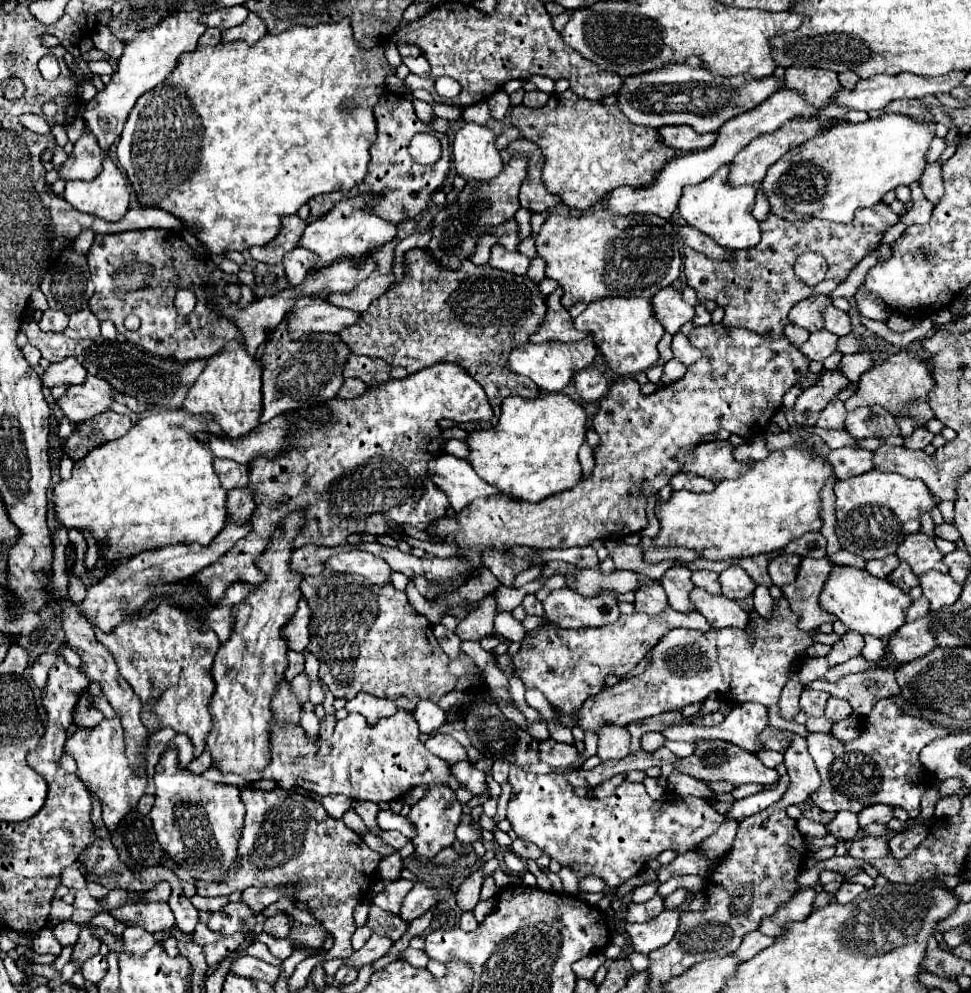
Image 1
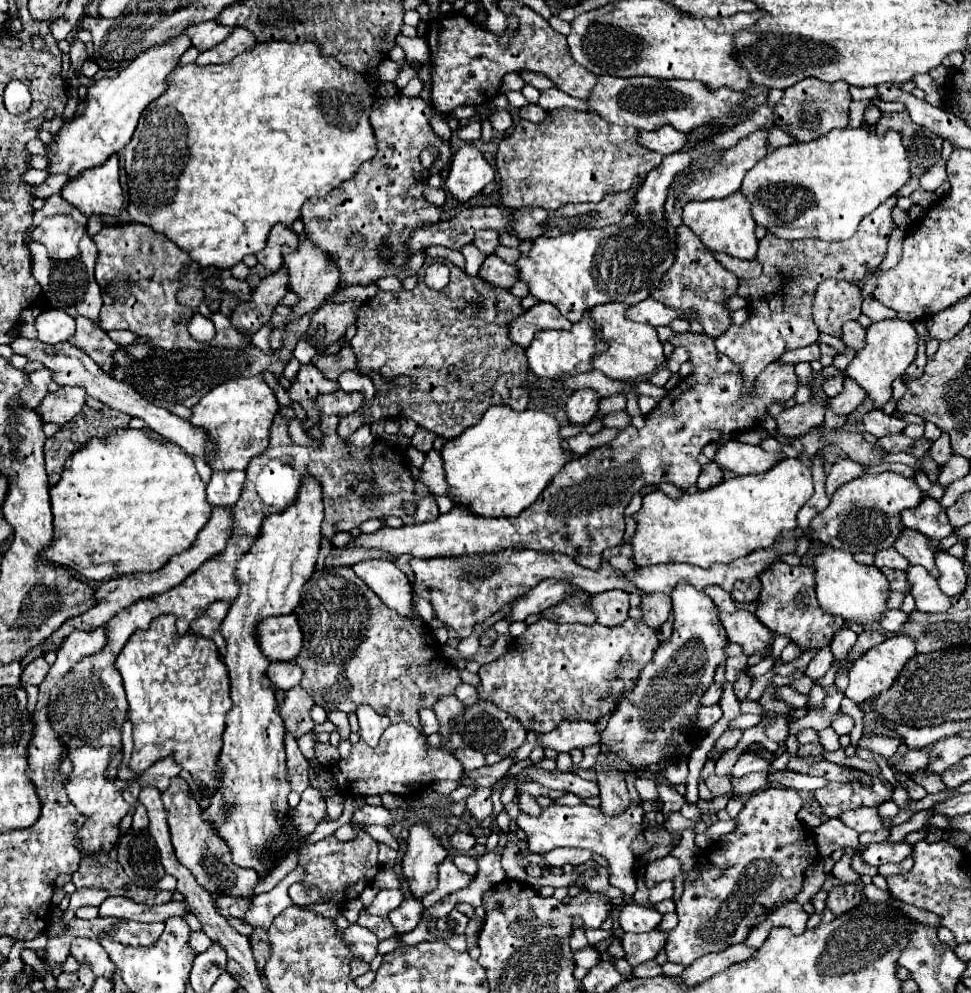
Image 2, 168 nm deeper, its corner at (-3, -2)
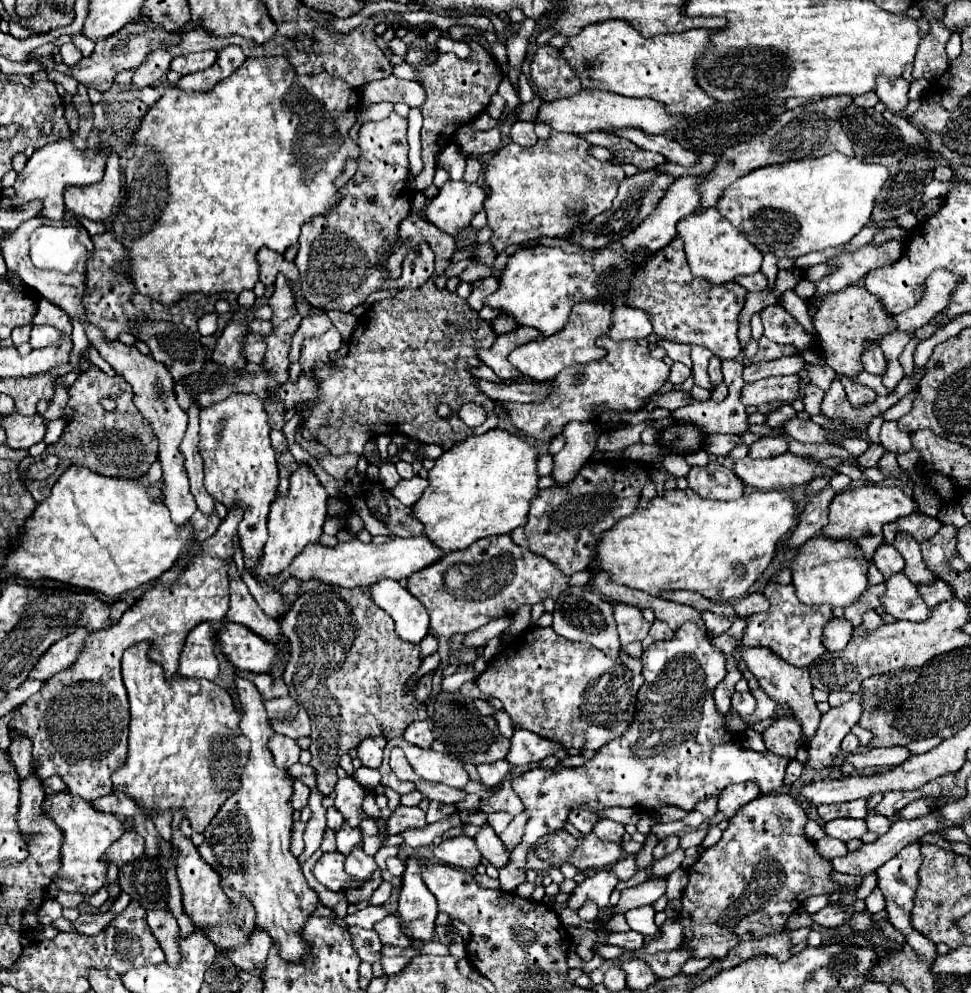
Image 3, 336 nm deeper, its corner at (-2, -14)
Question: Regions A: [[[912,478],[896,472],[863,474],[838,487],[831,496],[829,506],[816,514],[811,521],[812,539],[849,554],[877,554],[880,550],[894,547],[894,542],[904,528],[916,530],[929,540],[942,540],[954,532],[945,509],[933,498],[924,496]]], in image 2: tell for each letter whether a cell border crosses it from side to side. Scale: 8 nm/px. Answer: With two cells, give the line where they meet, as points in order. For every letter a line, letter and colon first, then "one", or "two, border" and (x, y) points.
A: two, border (924, 496), (915, 507), (905, 509), (899, 515), (900, 522), (905, 527)

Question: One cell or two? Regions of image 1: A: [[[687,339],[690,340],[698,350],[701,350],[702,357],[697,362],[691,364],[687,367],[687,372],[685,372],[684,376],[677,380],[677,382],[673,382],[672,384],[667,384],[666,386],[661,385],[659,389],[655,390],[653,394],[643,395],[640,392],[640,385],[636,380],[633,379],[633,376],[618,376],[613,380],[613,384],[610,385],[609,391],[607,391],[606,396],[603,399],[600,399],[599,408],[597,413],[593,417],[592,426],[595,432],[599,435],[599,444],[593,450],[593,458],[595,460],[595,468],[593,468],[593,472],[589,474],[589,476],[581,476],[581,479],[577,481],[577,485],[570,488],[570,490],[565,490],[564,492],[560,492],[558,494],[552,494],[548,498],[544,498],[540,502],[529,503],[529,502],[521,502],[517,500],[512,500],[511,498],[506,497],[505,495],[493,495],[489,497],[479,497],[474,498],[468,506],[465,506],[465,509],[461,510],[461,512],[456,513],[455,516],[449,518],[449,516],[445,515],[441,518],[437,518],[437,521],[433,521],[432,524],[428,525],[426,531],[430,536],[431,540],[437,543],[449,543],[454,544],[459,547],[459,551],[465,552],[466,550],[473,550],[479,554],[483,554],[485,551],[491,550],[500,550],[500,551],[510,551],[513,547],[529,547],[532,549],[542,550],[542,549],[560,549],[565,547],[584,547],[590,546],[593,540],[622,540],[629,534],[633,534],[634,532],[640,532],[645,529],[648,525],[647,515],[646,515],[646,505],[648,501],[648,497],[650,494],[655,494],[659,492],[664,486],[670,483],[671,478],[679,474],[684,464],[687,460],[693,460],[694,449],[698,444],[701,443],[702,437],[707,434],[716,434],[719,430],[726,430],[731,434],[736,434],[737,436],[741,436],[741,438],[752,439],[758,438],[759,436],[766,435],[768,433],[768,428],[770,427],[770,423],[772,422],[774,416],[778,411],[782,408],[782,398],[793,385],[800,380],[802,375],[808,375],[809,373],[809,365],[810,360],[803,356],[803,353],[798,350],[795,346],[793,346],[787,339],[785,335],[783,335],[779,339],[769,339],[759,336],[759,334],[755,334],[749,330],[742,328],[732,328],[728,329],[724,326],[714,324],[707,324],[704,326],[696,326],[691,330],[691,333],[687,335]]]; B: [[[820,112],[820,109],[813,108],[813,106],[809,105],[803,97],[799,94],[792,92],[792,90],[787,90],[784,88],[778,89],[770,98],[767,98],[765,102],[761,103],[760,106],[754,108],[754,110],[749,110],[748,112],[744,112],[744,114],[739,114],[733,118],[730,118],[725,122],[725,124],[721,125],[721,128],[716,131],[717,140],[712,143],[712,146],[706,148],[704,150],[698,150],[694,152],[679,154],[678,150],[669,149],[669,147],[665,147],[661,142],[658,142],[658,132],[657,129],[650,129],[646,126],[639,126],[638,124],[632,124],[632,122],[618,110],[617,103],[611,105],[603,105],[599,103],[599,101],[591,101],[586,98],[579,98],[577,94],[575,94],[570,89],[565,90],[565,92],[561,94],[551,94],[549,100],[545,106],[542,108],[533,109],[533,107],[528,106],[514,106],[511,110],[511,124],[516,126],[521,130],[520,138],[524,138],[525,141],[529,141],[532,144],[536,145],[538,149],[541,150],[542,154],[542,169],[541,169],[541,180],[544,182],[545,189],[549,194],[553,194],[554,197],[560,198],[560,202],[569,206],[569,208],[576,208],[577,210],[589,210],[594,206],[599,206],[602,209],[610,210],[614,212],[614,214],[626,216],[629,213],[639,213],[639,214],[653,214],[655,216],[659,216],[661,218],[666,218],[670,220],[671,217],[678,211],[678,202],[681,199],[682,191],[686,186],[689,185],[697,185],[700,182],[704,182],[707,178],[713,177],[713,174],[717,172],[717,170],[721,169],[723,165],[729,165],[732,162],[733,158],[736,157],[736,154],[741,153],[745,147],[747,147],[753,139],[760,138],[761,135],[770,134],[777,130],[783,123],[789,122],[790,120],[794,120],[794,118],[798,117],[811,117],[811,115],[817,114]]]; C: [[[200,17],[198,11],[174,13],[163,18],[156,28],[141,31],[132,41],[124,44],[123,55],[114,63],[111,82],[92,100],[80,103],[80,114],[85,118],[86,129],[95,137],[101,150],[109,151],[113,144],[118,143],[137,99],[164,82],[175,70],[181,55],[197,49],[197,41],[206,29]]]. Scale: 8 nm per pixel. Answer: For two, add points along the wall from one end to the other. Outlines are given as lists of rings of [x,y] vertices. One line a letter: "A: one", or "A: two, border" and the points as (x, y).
A: one
B: two, border (679, 154), (673, 157), (648, 185), (621, 185), (614, 188), (599, 204)
C: one

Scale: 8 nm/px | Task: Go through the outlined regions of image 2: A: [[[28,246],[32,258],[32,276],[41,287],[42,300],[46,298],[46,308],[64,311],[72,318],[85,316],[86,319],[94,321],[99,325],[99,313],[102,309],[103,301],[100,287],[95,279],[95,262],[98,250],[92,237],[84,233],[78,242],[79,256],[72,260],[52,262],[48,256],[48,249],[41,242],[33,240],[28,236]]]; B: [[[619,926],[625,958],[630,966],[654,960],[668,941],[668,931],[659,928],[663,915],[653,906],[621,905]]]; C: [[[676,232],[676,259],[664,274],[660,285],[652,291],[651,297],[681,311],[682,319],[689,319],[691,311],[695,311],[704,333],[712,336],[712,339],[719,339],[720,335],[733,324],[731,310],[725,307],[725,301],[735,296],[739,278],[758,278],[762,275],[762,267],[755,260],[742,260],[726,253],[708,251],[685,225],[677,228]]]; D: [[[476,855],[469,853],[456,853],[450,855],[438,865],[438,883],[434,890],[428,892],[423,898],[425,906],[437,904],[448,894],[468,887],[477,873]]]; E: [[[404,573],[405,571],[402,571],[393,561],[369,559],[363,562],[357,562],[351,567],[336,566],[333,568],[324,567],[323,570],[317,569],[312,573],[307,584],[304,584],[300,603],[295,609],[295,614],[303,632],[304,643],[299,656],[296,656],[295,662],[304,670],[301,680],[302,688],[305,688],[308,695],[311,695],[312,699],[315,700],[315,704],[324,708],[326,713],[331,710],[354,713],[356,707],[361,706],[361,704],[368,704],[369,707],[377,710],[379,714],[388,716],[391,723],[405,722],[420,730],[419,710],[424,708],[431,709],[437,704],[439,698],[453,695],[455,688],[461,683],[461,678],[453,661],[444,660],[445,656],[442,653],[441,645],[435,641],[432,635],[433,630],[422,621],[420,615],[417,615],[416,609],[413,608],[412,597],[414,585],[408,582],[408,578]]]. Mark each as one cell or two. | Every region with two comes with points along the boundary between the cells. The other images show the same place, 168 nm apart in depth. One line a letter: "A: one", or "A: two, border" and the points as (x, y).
A: one
B: two, border (658, 927), (656, 926), (646, 932), (622, 933)
C: two, border (713, 253), (714, 258), (738, 279)
D: two, border (450, 857), (452, 862), (472, 877)
E: two, border (351, 567), (381, 601), (402, 615), (416, 615)

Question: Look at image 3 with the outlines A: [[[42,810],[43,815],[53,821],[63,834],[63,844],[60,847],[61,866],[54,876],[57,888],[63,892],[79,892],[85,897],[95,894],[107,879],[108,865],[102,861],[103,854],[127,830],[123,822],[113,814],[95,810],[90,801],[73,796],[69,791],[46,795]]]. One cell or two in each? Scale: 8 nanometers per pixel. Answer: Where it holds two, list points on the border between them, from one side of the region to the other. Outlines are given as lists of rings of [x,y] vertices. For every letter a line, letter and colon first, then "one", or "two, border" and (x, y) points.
A: one

